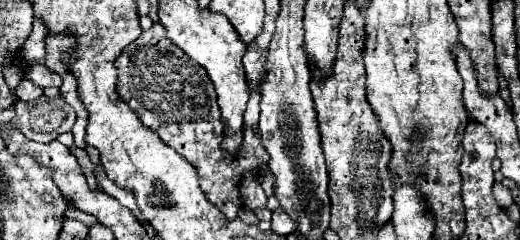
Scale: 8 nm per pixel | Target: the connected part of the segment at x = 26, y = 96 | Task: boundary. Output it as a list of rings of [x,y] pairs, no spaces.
[[[24,78],[24,80],[18,84],[18,88],[16,88],[16,96],[18,96],[22,102],[34,102],[34,100],[38,100],[42,94],[44,94],[44,92],[42,92],[40,88],[36,88],[28,78]]]

